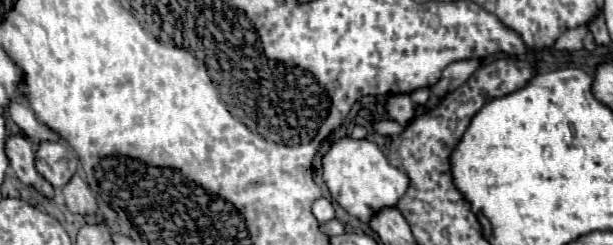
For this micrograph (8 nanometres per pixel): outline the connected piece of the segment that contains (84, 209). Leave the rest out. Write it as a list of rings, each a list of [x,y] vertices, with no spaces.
[[[73,175],[69,179],[69,183],[63,187],[63,197],[65,197],[65,205],[71,213],[97,215],[97,201],[81,175]]]

